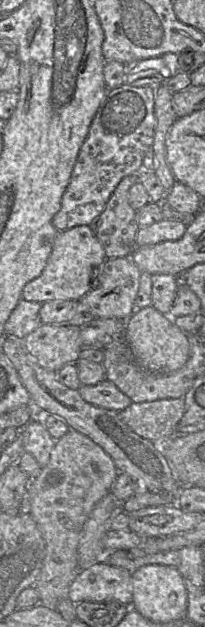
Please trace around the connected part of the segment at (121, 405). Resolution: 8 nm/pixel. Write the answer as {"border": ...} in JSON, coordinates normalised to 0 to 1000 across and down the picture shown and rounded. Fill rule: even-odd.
{"border":[[[507,604],[468,614],[400,614],[385,620],[395,633],[473,649],[600,656],[644,641],[551,609]]]}

